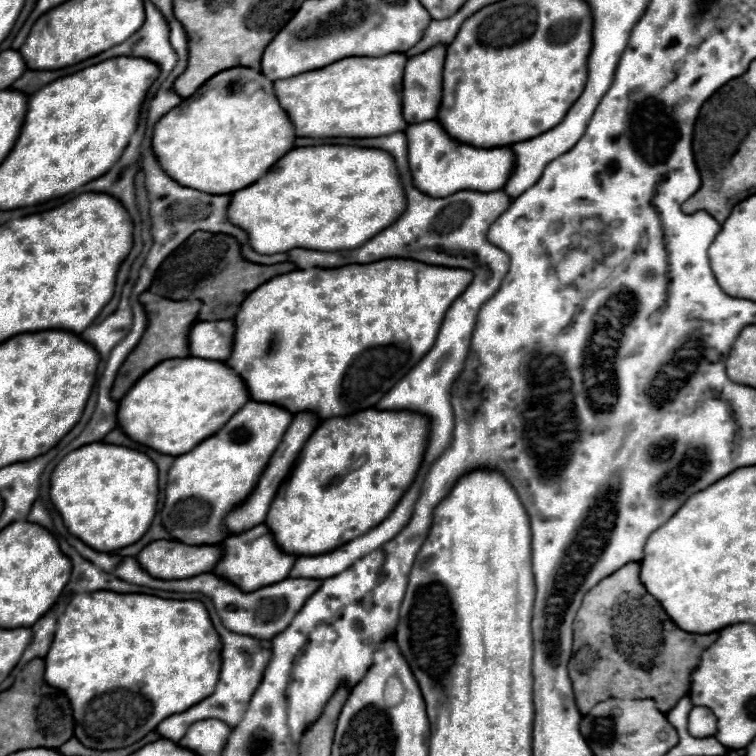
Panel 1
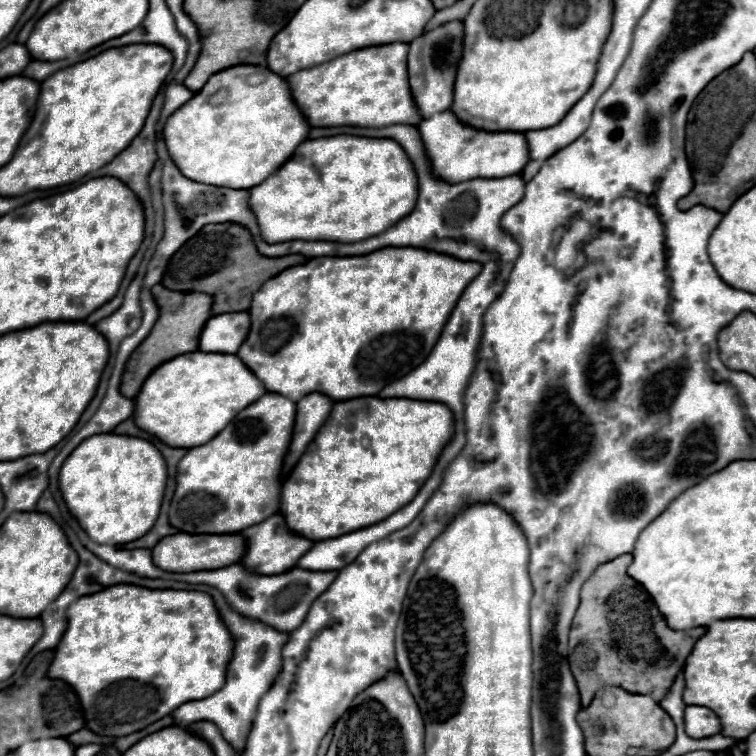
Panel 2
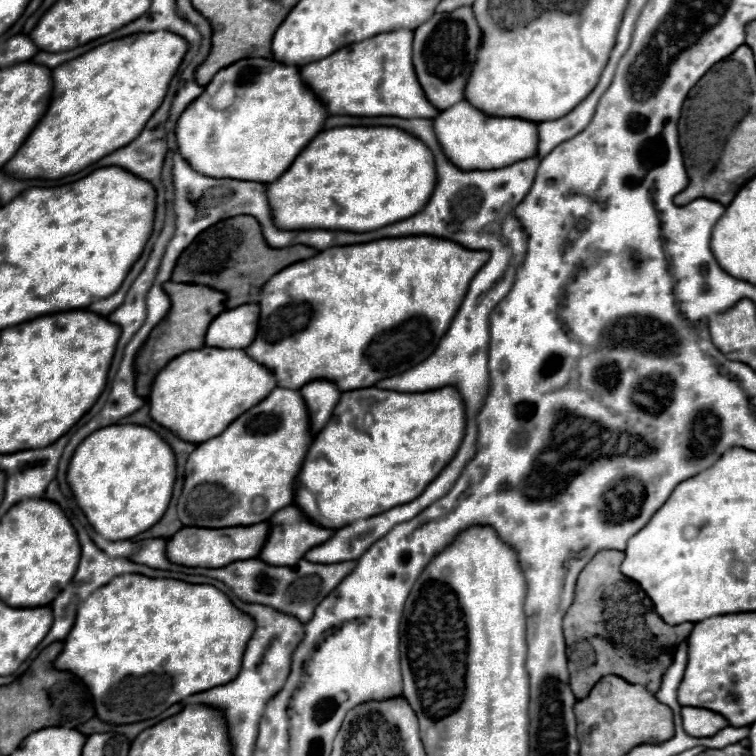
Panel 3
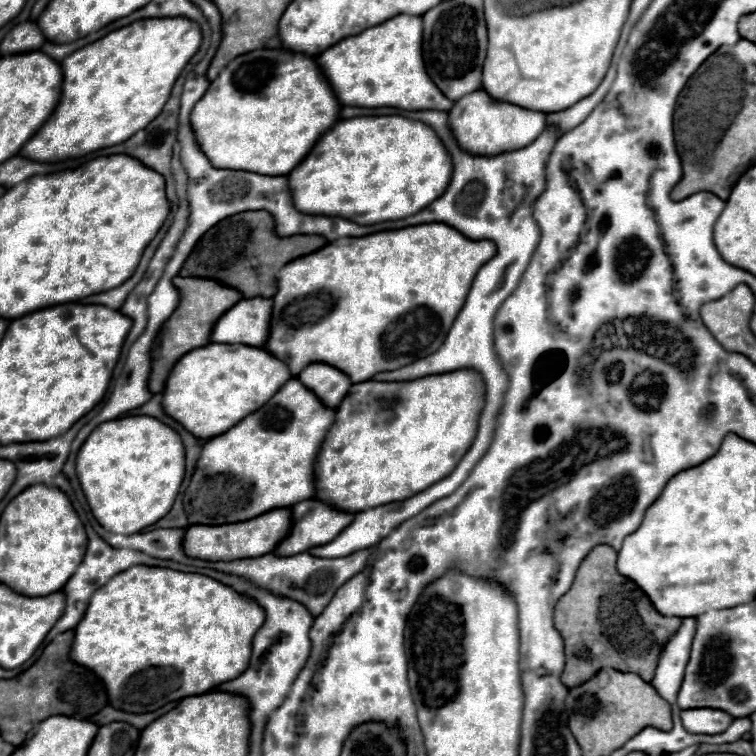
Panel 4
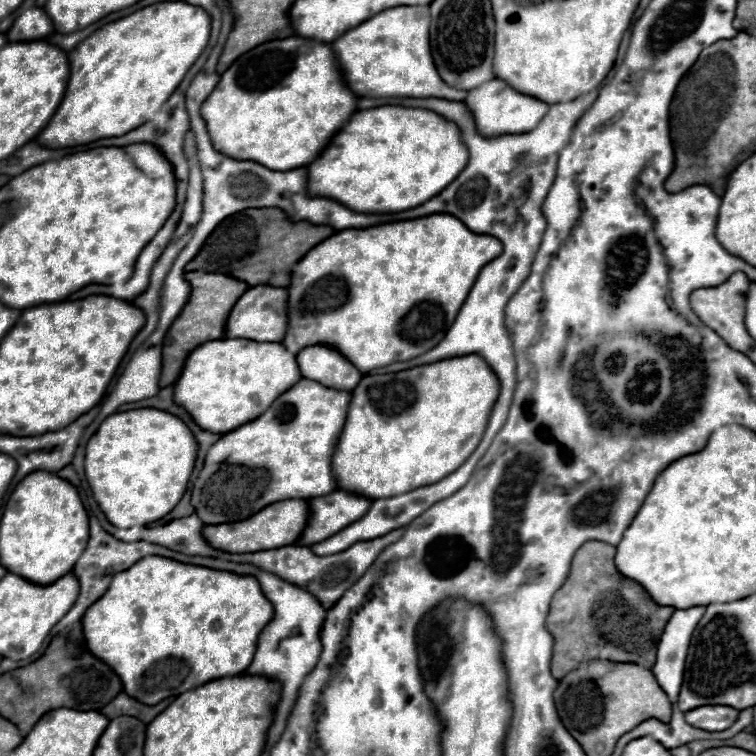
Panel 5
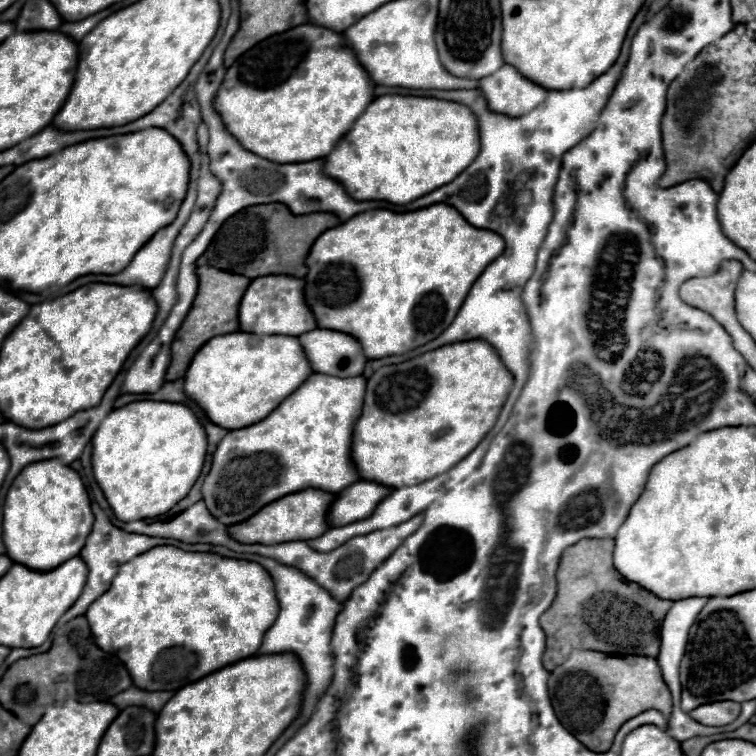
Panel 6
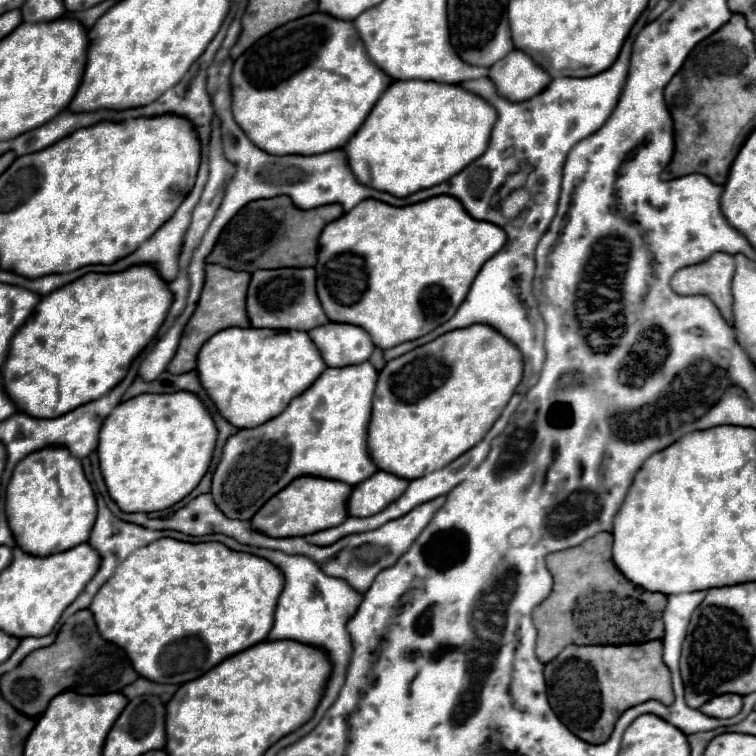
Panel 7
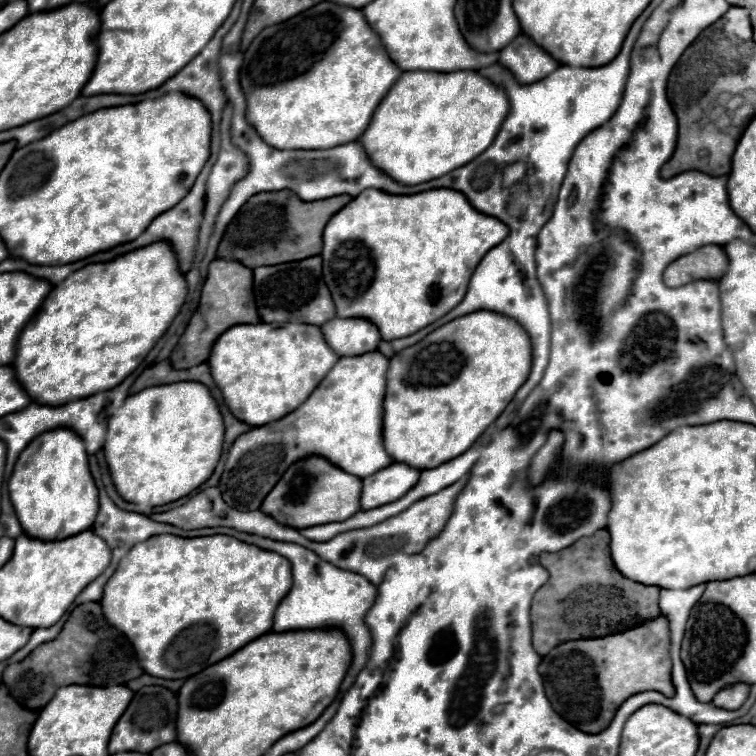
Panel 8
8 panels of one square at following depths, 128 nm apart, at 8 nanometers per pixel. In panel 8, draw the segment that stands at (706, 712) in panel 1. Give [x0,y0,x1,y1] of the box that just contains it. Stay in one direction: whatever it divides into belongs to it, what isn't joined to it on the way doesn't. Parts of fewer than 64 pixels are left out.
[712,684,750,710]

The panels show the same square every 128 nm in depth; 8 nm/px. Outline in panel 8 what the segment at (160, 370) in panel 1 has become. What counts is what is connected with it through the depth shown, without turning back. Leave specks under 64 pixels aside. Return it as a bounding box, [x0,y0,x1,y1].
[208,322,338,426]

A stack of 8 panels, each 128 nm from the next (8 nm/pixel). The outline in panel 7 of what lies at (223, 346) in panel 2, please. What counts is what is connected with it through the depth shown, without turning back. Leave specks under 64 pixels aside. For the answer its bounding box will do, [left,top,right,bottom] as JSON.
[246,268,328,330]

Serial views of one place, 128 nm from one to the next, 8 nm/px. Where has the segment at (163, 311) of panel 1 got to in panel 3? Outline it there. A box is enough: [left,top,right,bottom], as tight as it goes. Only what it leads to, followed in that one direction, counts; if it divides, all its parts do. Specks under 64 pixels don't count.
[136,282,226,396]

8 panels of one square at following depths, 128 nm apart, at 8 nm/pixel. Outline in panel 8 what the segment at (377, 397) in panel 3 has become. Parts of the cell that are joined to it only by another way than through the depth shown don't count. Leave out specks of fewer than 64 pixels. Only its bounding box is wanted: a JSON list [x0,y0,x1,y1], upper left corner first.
[382,310,532,470]

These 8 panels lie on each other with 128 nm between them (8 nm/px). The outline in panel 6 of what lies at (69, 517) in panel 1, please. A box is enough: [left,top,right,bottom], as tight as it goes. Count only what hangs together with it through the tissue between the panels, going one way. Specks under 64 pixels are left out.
[92,402,206,522]

